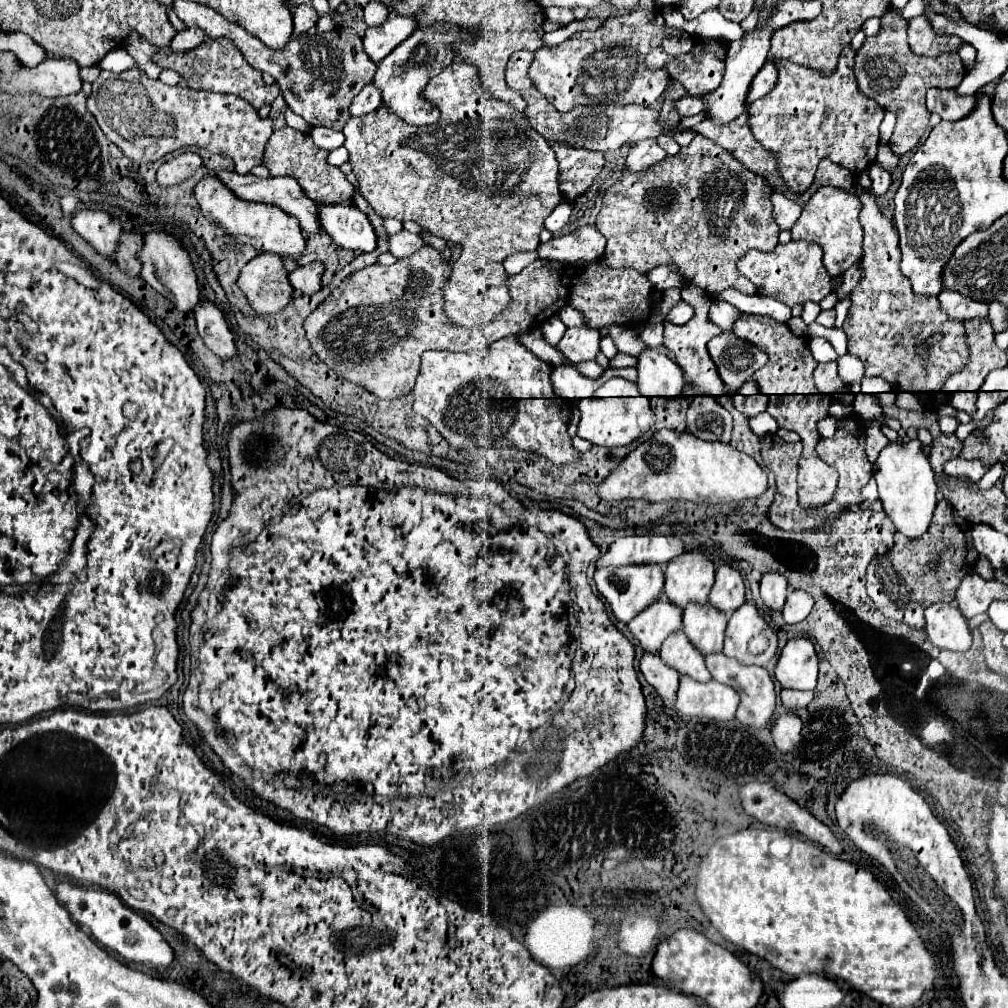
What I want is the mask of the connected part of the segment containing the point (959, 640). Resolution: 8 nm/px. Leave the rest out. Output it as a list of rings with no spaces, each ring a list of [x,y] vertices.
[[[931,604],[925,610],[927,636],[937,648],[965,652],[971,648],[971,632],[965,616],[953,604]]]

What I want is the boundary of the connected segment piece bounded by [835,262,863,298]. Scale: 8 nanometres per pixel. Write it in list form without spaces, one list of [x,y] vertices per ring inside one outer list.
[[[859,262],[853,264],[845,274],[837,276],[835,282],[837,282],[837,294],[839,294],[839,298],[843,298],[845,294],[849,294],[849,292],[857,286],[857,282],[859,282],[861,278],[863,278],[863,268],[861,268]]]

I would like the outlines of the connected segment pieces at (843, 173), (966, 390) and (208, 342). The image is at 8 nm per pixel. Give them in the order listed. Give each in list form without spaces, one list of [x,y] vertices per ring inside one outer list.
[[[823,160],[819,164],[819,170],[815,174],[815,182],[811,188],[821,188],[821,186],[837,186],[847,192],[855,192],[853,174],[847,172],[847,168],[835,164],[831,160]]]
[[[971,318],[971,320],[963,320],[963,328],[965,328],[965,340],[967,340],[967,348],[969,348],[969,362],[959,368],[959,372],[953,372],[945,384],[943,384],[943,392],[953,394],[951,404],[959,410],[965,410],[967,414],[971,414],[975,410],[975,400],[977,400],[977,390],[983,384],[983,380],[987,378],[987,374],[995,368],[1005,368],[1007,366],[1007,358],[1005,352],[999,350],[993,342],[993,328],[987,320],[981,318]]]
[[[199,300],[193,312],[195,312],[199,336],[203,338],[205,346],[223,360],[233,358],[237,354],[237,348],[233,342],[233,334],[229,332],[229,326],[223,318],[223,312],[215,304],[203,300]]]

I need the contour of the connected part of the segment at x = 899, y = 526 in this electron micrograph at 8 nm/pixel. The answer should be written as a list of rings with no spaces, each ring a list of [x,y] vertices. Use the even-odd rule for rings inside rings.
[[[891,442],[881,450],[877,462],[873,464],[873,476],[879,486],[879,500],[883,502],[883,510],[893,520],[895,530],[905,534],[907,538],[923,536],[937,506],[937,482],[927,456],[921,452],[921,442]]]

